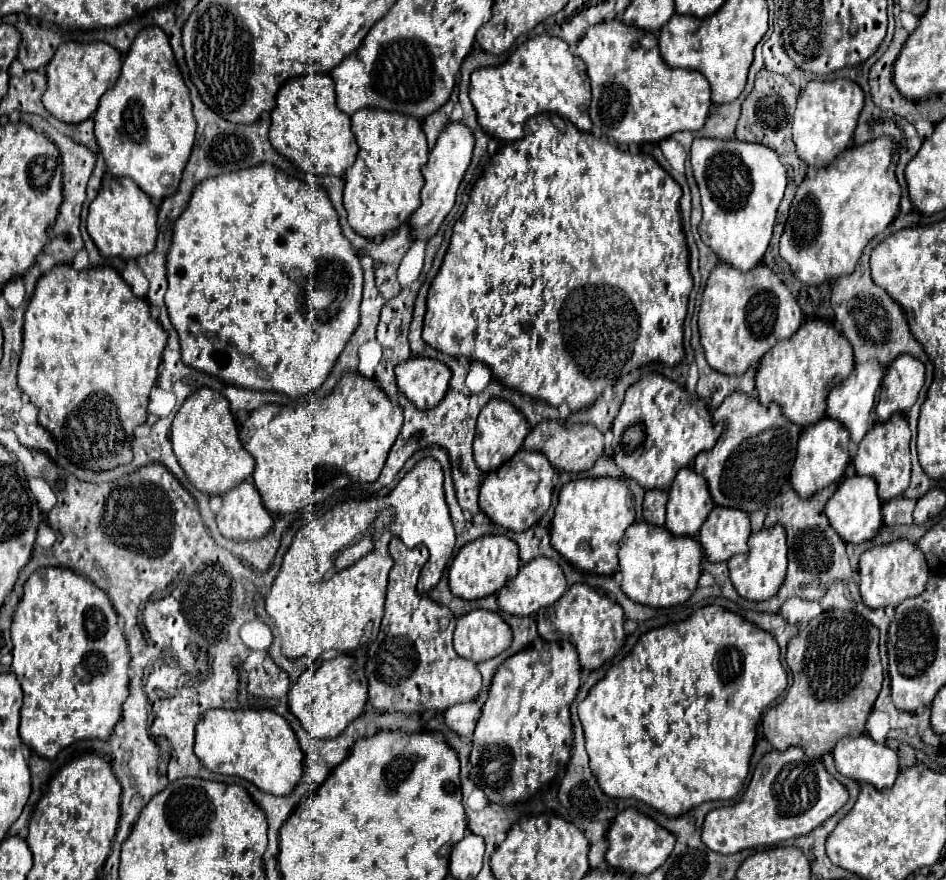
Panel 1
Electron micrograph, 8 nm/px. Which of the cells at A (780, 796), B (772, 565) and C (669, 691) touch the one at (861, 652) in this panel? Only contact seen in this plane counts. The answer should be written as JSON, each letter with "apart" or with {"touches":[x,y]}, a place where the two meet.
{"A":{"touches":[799,747]},"B":"apart","C":{"touches":[770,705]}}

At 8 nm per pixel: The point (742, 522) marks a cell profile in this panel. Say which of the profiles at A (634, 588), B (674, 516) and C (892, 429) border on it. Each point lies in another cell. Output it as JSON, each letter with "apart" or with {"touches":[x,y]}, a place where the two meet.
{"A":{"touches":[701,546]},"B":{"touches":[704,521]},"C":"apart"}

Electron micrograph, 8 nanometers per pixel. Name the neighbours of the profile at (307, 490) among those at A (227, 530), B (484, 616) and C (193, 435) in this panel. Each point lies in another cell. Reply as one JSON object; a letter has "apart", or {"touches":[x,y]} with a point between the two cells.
{"A":{"touches":[260,496]},"B":"apart","C":{"touches":[246,451]}}

